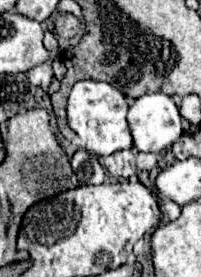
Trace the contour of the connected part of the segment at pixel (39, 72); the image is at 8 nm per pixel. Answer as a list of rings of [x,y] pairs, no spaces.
[[[43,62],[43,64],[37,64],[35,68],[29,70],[29,82],[39,86],[39,88],[47,88],[53,80],[53,68],[49,62]]]

